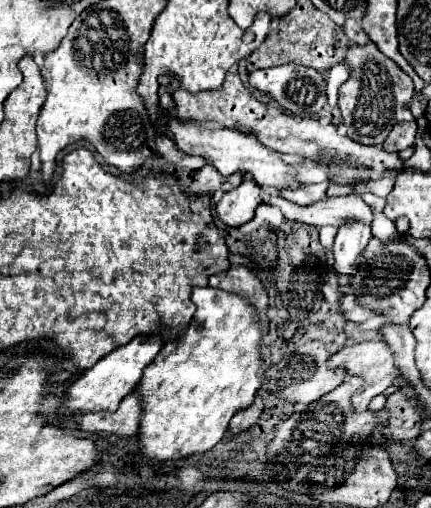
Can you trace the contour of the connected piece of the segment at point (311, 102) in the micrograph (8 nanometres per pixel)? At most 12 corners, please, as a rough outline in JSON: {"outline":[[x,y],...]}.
{"outline":[[282,64],[250,72],[250,86],[296,116],[326,104],[314,68]]}

